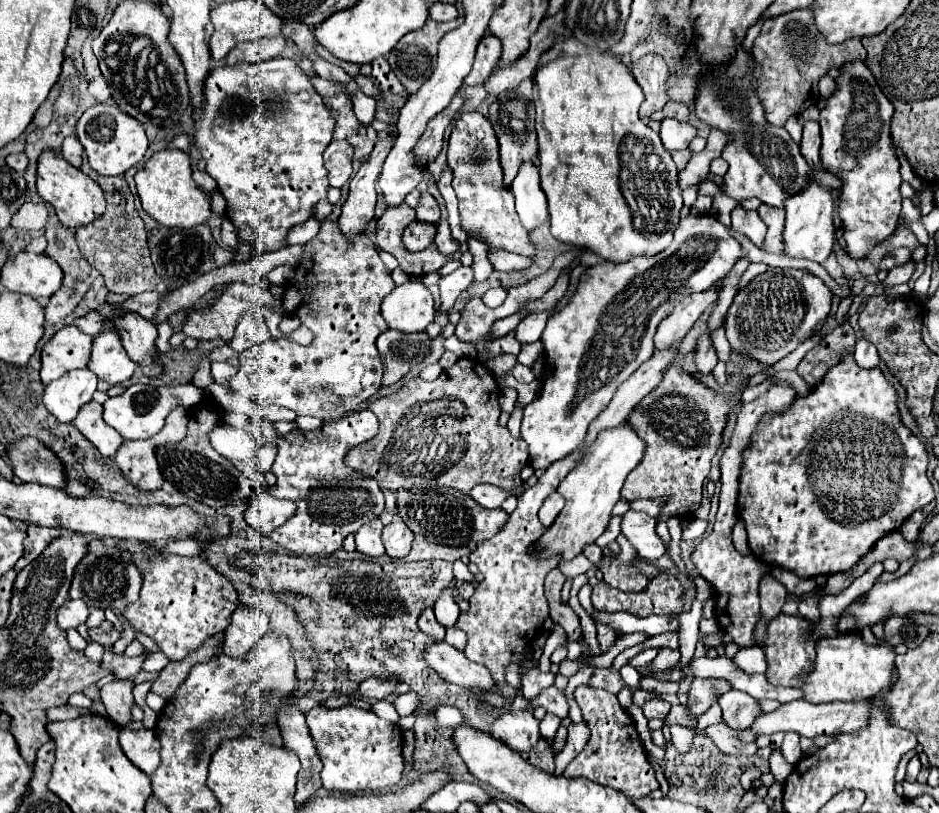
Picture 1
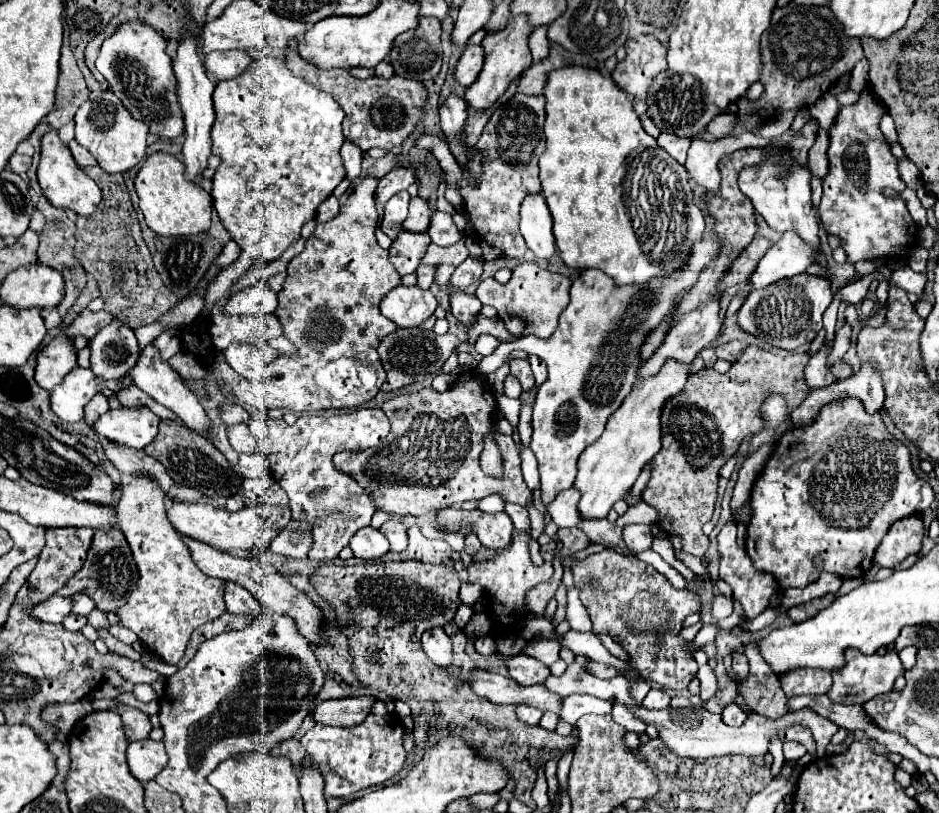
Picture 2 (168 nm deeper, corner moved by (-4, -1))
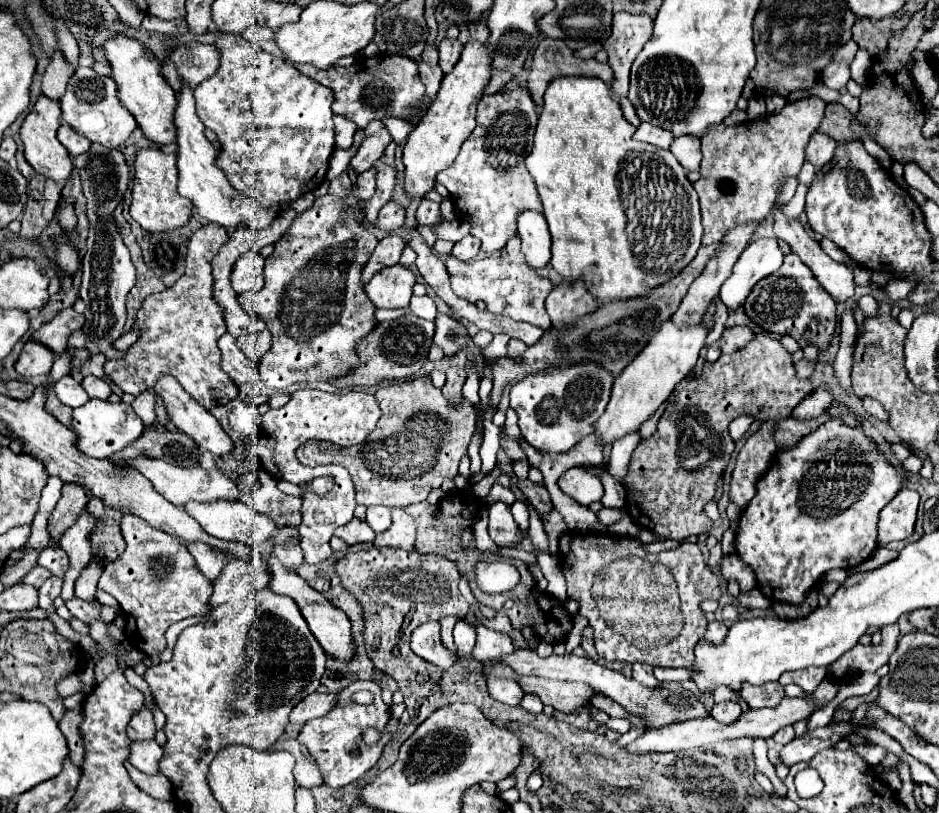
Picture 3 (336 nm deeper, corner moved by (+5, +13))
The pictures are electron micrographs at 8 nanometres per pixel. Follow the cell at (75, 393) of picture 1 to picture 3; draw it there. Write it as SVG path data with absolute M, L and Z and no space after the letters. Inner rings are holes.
M63 376L61 380L57 380L55 384L53 384L53 390L55 390L55 394L57 394L57 398L65 404L65 406L71 406L71 408L77 408L77 406L83 406L87 400L89 400L89 396L83 392L83 386L77 382L77 380L73 380L73 376Z

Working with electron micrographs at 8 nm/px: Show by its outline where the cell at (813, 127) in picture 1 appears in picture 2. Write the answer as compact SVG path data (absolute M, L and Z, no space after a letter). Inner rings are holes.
M820 130L814 146L810 148L810 156L808 156L808 170L818 178L824 178L828 174L828 166L830 166L828 146L830 146L830 134L826 130Z

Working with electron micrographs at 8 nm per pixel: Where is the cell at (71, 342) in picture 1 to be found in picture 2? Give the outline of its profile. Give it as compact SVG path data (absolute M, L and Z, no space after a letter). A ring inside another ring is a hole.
M60 334L38 352L34 380L44 390L52 390L74 366L76 366L74 344L68 338L64 338L64 334Z

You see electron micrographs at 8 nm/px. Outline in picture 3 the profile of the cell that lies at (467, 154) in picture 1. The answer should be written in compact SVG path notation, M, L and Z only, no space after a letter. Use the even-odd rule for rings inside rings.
M427 46L425 52L421 54L419 60L419 74L421 74L421 82L427 88L427 96L435 98L443 80L443 70L439 66L439 58L437 58L437 48L435 46Z

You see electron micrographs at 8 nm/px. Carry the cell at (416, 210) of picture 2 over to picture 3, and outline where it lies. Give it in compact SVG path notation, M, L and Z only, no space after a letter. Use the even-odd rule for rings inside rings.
M395 200L387 202L387 204L381 208L381 212L379 212L377 226L379 226L381 230L385 230L385 232L393 232L393 230L401 228L403 224L405 224L405 208L403 208L399 202L395 202Z

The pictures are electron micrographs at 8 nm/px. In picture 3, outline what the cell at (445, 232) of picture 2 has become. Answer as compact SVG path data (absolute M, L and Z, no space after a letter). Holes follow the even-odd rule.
M421 200L419 208L417 208L417 222L419 224L427 224L427 226L435 226L441 222L441 210L437 202L429 202L429 200Z

